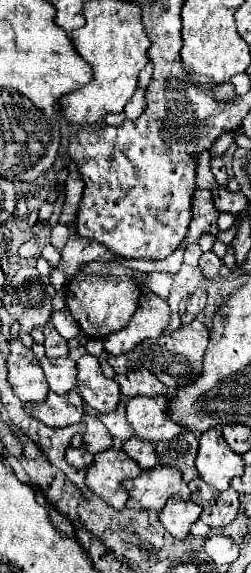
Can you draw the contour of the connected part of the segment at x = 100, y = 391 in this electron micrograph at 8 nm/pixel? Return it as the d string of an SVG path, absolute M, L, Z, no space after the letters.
M91 354L77 360L77 390L81 398L99 414L111 412L121 398L117 382L103 376L99 360Z

